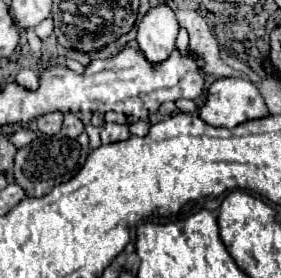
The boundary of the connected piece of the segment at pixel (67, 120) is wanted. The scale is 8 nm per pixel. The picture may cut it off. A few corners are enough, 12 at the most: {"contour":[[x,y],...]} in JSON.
{"contour":[[66,112],[60,134],[78,138],[84,132],[82,120]]}

